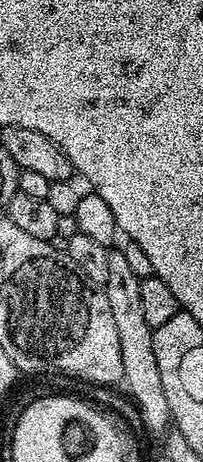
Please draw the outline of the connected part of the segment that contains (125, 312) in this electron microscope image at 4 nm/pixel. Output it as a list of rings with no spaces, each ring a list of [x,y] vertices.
[[[122,250],[109,251],[110,260],[108,277],[102,285],[106,294],[106,302],[110,302],[110,314],[114,317],[114,326],[118,329],[118,347],[122,349],[122,384],[127,395],[135,404],[144,423],[145,433],[150,437],[163,437],[172,424],[170,402],[166,402],[166,390],[162,386],[162,373],[158,371],[158,358],[154,358],[153,329],[146,322],[142,311],[142,290],[140,279],[126,262],[126,254]]]

